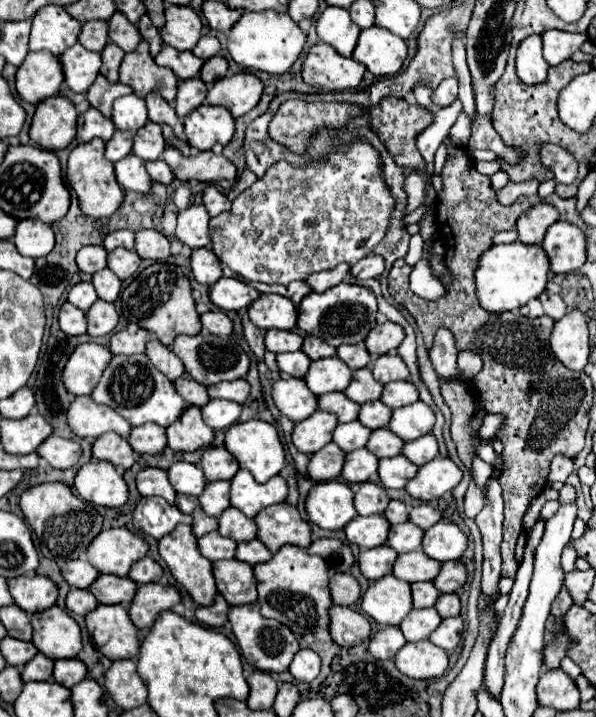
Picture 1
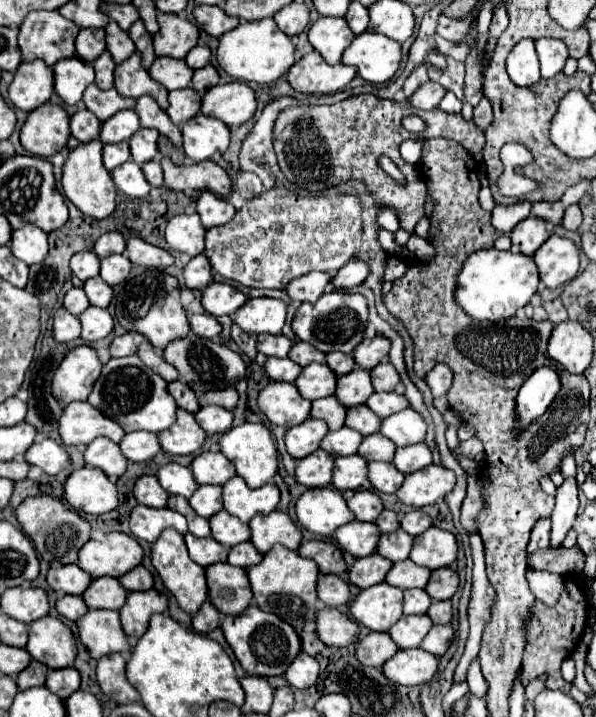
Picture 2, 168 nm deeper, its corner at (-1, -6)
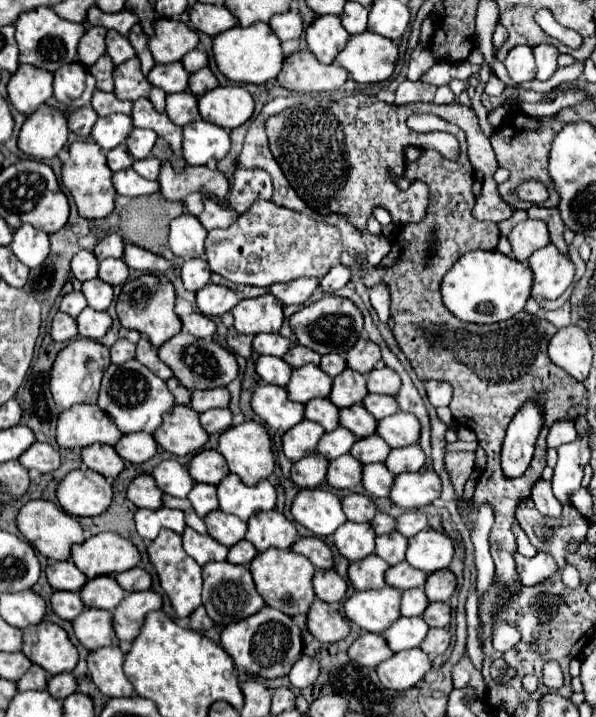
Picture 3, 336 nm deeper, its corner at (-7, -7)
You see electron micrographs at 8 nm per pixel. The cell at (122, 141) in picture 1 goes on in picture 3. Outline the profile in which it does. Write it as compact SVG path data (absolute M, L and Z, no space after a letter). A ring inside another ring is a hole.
M119 144L117 148L107 152L107 164L109 164L111 172L119 172L119 170L123 170L123 168L133 164L133 156L127 152L125 144Z

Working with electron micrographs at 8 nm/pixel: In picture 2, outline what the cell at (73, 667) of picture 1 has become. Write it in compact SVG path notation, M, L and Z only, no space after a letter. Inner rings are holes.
M65 667L65 669L53 669L47 673L47 689L59 695L61 699L67 699L71 693L79 689L81 675L75 667Z

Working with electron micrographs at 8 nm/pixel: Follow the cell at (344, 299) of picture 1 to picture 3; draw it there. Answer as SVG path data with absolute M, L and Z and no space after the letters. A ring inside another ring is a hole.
M325 296L295 312L291 316L291 330L297 338L297 344L303 344L319 354L345 354L355 344L355 340L359 340L359 332L363 330L363 316L351 300L339 296Z

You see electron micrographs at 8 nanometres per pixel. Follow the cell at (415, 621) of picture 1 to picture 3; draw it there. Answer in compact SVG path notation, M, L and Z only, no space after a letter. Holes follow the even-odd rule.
M399 618L395 624L391 624L391 628L383 632L383 638L393 652L401 652L417 648L427 636L427 630L429 628L423 618Z

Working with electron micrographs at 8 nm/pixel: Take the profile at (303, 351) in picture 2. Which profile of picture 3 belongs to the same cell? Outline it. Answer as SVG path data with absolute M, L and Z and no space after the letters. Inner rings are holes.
M293 344L293 346L289 348L289 352L283 356L283 360L285 360L291 368L299 368L299 366L303 366L303 364L307 364L307 362L319 364L321 356L319 356L317 352L313 352L313 350L309 350L309 348L305 348L305 346Z

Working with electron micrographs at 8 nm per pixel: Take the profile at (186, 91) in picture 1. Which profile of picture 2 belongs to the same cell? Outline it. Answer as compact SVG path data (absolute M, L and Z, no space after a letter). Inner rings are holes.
M191 87L187 89L179 89L179 91L171 91L169 93L169 117L175 125L183 125L187 119L195 117L201 109L201 95L197 91L193 91Z

